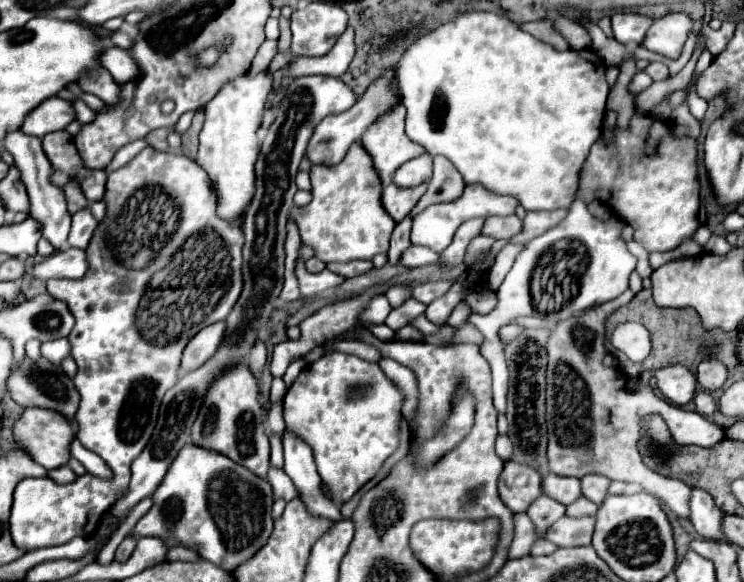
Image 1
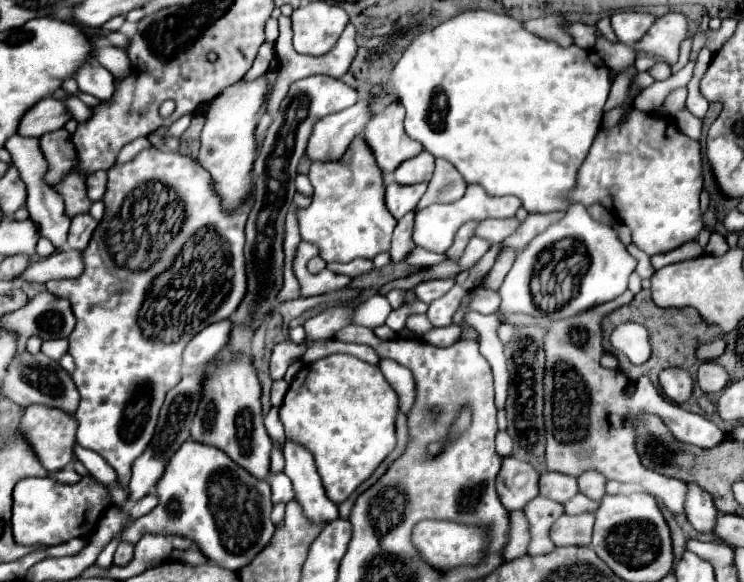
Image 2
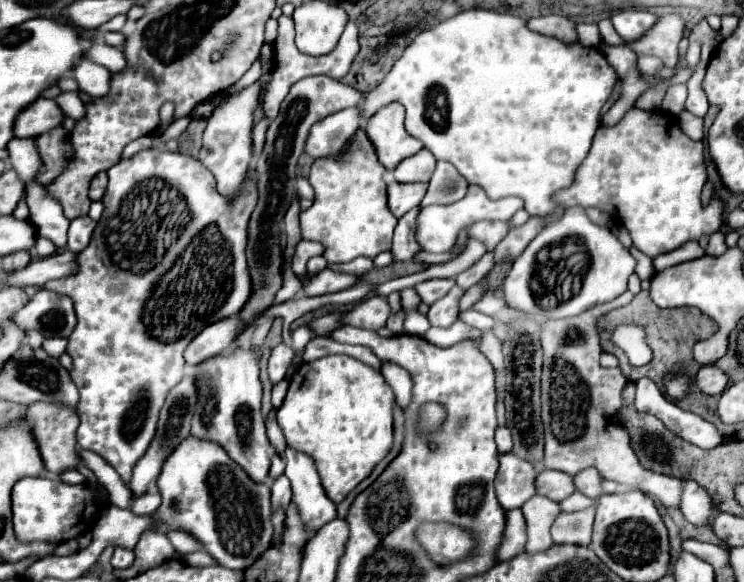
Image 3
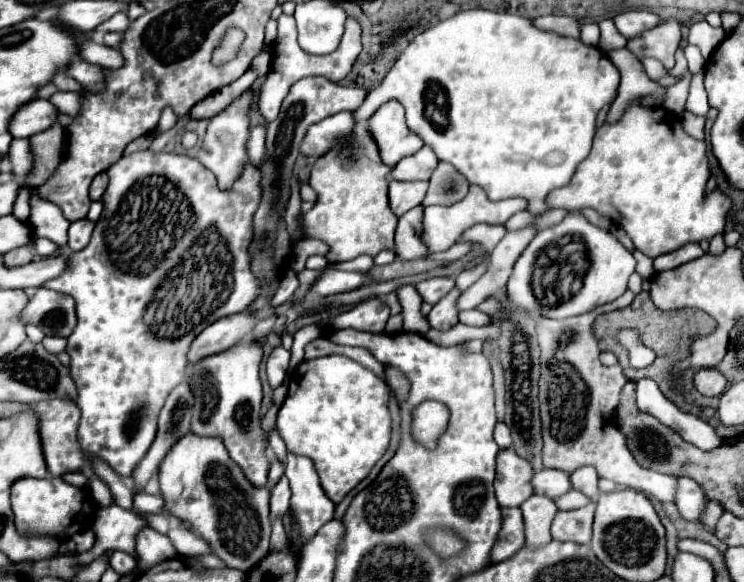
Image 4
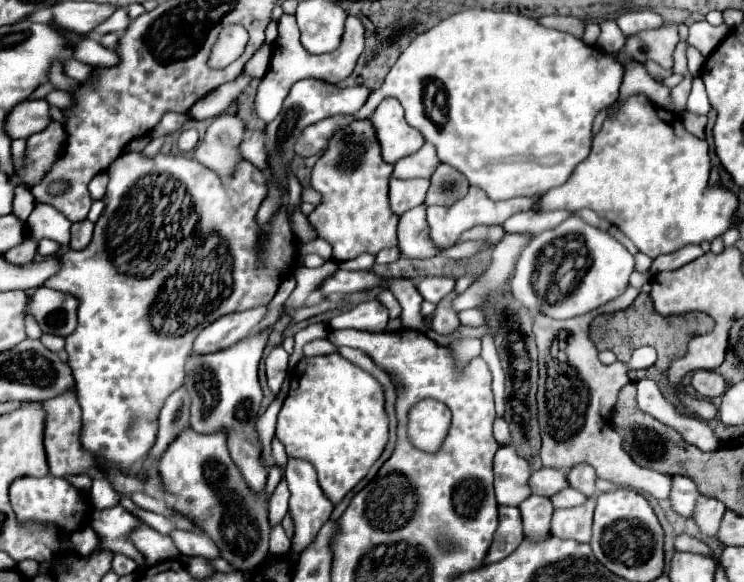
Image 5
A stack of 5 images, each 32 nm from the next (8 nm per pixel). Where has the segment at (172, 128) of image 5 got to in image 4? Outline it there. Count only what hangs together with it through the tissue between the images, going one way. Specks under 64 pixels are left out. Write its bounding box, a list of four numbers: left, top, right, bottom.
[156,106,180,134]

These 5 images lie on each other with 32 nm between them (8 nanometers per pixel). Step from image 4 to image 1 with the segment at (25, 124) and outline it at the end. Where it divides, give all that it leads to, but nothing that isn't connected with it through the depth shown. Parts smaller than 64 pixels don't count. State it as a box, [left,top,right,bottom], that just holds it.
[22,98,76,136]

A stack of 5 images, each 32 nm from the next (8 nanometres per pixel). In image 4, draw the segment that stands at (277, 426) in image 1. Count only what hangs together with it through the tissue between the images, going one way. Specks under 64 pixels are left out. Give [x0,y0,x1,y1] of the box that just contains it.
[268,428,286,460]

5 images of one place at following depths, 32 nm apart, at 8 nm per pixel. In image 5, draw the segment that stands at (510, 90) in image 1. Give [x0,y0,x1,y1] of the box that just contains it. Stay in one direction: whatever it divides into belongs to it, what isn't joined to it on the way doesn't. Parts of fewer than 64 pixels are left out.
[354,8,624,212]

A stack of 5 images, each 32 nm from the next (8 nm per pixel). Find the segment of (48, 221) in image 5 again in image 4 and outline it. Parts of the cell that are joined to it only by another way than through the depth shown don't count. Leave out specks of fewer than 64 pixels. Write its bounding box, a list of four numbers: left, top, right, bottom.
[28,188,70,246]

